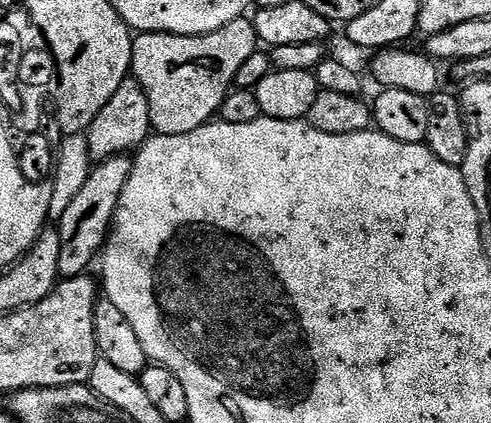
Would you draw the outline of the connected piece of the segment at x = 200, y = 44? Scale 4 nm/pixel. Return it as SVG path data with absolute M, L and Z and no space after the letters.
M241 16L233 23L225 23L212 33L186 37L172 33L140 33L131 42L131 73L141 83L145 95L149 99L149 115L151 127L156 134L185 135L189 131L197 131L197 127L208 124L218 114L221 103L225 103L227 94L231 92L237 71L245 64L245 59L260 48L261 42L255 30L254 20Z

